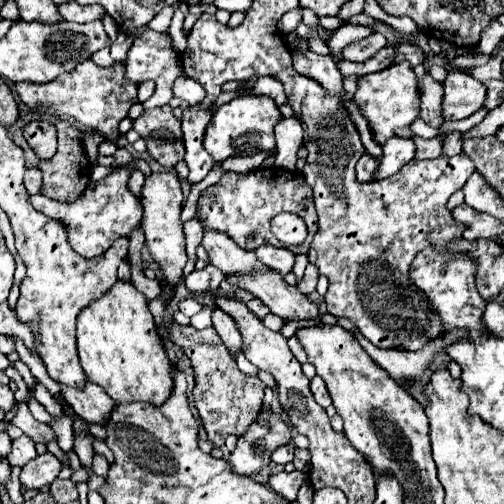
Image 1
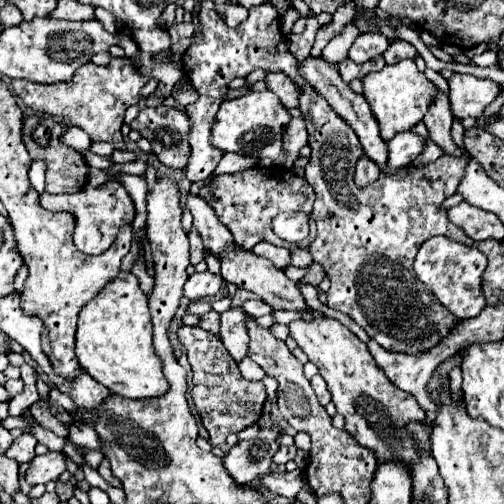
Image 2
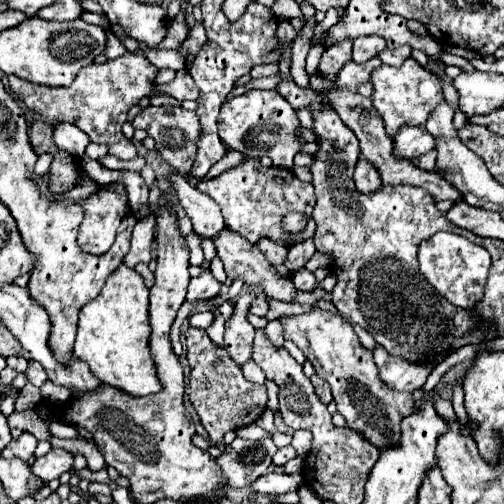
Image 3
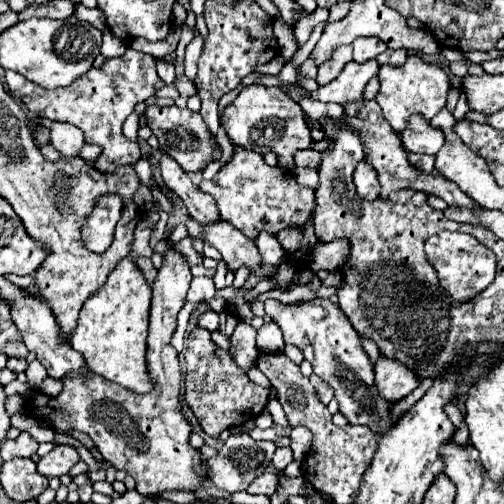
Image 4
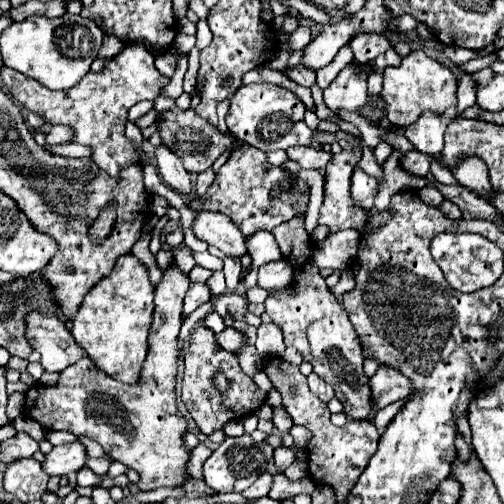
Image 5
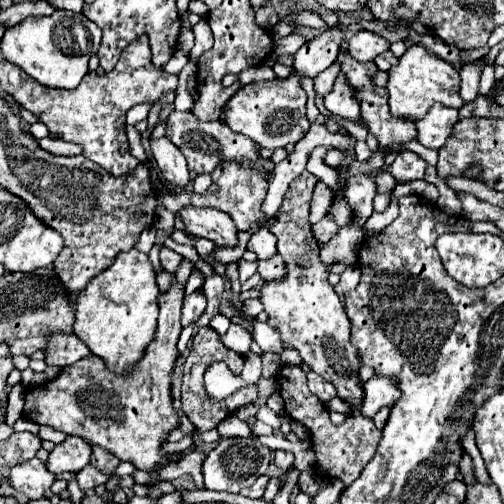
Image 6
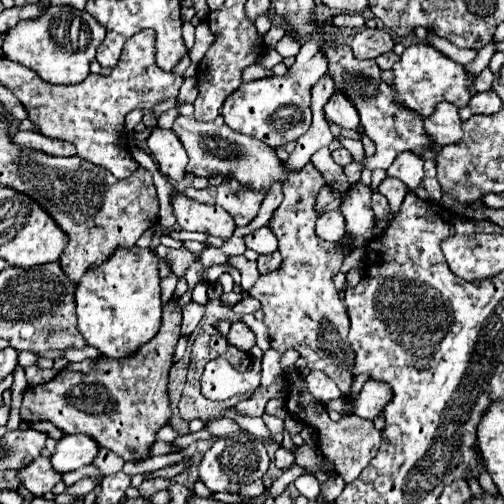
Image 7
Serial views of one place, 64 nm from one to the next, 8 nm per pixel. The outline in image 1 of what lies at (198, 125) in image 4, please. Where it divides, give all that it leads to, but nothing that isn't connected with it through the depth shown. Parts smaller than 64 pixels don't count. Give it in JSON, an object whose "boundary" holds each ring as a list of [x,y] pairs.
{"boundary":[[[160,106],[154,110],[146,110],[140,118],[134,120],[134,130],[146,142],[150,156],[164,168],[174,168],[176,162],[184,158],[184,142],[182,142],[182,128],[180,122],[174,118],[170,106]]]}

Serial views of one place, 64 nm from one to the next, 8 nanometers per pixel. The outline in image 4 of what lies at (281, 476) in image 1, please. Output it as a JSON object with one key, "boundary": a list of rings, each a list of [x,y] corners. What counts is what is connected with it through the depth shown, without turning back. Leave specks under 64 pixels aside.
{"boundary":[[[265,472],[255,478],[252,484],[247,488],[247,492],[252,495],[266,495],[271,496],[277,489],[278,476],[269,472]]]}

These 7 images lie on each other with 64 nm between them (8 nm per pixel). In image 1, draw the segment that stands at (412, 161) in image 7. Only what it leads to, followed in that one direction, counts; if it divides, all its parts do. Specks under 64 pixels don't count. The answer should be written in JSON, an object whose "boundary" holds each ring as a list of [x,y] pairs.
{"boundary":[[[440,134],[432,140],[424,140],[420,136],[414,138],[414,144],[416,144],[416,160],[424,160],[424,158],[438,158],[440,152],[442,152],[442,142],[440,140]]]}

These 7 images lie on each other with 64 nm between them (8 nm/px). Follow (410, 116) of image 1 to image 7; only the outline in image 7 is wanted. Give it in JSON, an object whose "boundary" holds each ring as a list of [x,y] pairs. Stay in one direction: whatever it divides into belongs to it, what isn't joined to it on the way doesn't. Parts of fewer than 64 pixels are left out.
{"boundary":[[[424,42],[406,48],[402,52],[400,60],[394,64],[392,72],[394,72],[392,88],[396,90],[396,94],[394,94],[396,104],[420,114],[422,118],[430,116],[434,112],[436,104],[440,104],[442,100],[456,104],[456,108],[462,108],[470,102],[470,98],[474,94],[472,80],[468,78],[464,66],[448,60],[444,54],[440,54],[438,50],[434,50],[432,46],[428,46]]]}

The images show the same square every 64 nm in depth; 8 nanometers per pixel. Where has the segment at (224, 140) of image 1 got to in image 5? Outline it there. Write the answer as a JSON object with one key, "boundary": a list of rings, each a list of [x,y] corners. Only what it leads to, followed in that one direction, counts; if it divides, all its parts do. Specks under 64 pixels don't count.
{"boundary":[[[276,84],[240,86],[238,92],[230,100],[226,124],[228,124],[228,132],[236,136],[236,140],[252,148],[258,148],[262,152],[286,150],[290,146],[316,148],[316,140],[312,140],[314,132],[304,122],[304,104],[292,92]]]}

